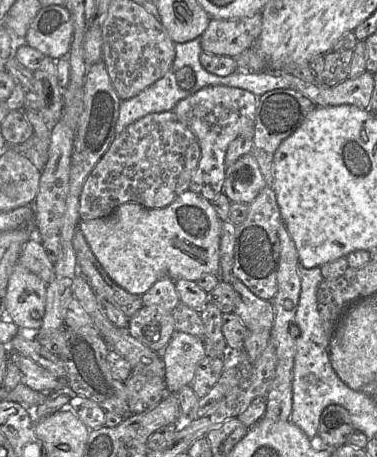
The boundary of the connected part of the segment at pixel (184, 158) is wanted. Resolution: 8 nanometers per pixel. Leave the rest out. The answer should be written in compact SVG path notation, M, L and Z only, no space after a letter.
M173 111L148 114L116 135L86 178L80 198L81 220L110 215L118 206L135 202L146 208L163 208L189 190L198 167L201 148L195 134Z

